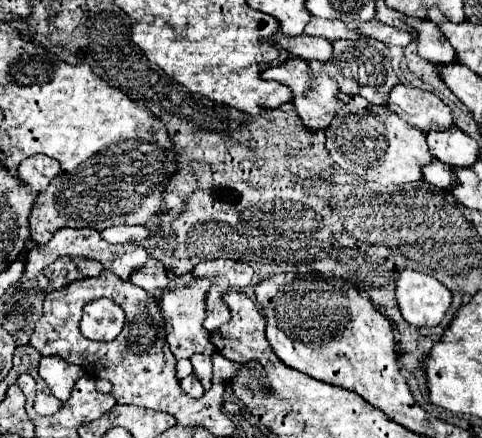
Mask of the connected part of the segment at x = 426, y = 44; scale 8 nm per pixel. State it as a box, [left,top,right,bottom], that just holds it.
[404,17,456,65]

